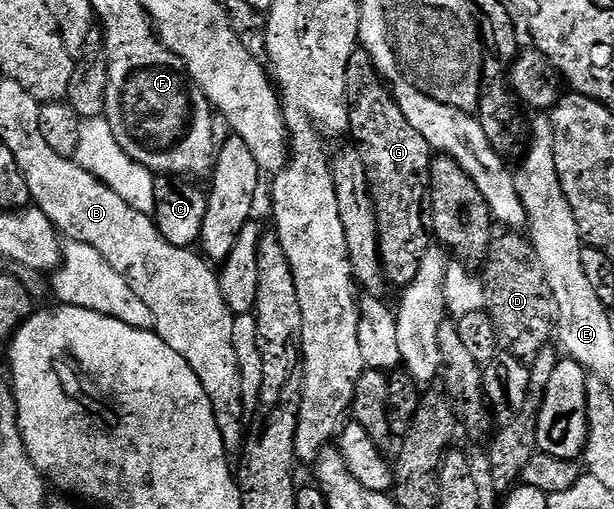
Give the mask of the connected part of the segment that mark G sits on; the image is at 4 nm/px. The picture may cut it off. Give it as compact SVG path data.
M357 47L353 55L349 55L347 68L347 91L351 94L349 137L361 155L361 163L365 163L365 175L371 192L371 202L379 216L379 258L383 261L383 270L392 286L404 287L413 283L417 275L418 263L428 248L433 245L433 237L429 232L429 221L425 216L425 206L429 201L431 187L431 162L433 150L413 127L409 127L409 119L401 115L401 107L395 102L391 90L375 69L373 59L369 59L362 47Z

